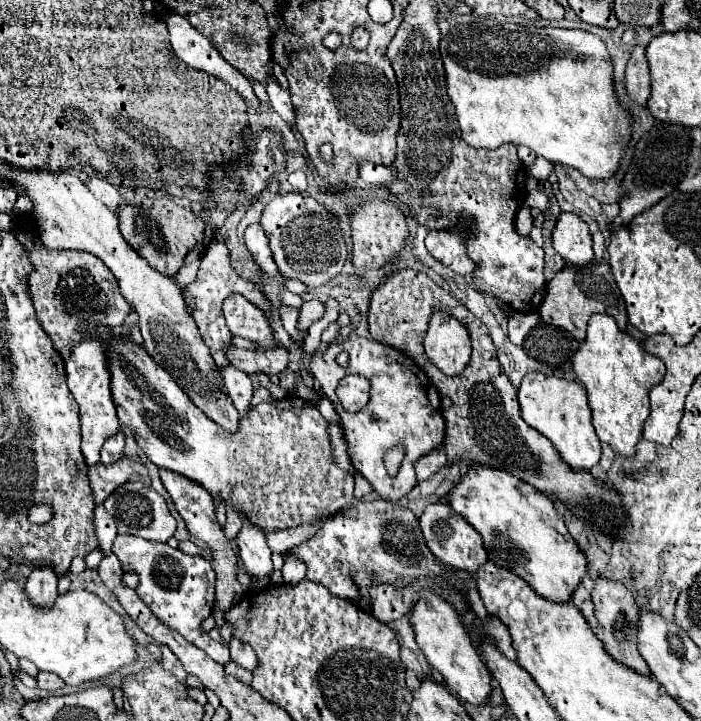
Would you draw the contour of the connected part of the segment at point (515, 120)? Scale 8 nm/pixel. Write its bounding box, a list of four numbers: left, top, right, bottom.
[441,18,631,178]

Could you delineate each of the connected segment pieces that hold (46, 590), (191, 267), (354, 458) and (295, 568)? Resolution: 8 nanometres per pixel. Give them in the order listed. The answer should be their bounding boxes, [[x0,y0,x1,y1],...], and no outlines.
[[25,566,57,606],[175,258,201,288],[309,338,445,502],[283,556,305,584]]

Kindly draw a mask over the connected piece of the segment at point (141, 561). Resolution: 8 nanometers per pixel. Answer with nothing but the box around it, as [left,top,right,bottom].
[113,536,229,662]

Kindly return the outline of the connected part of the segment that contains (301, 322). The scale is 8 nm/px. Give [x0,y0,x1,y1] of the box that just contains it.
[297,300,325,338]

